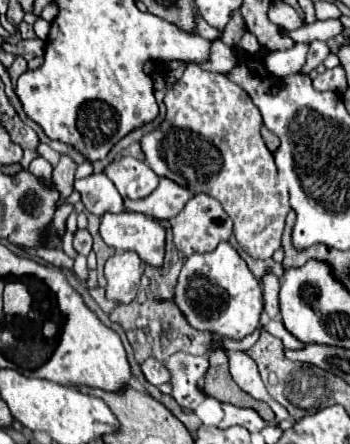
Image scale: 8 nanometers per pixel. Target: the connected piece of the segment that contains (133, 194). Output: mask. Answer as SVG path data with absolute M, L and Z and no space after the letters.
M123 156L119 162L109 164L105 174L113 180L121 196L135 200L149 196L159 182L159 176L145 162L131 156Z

